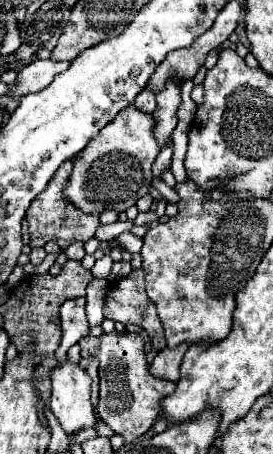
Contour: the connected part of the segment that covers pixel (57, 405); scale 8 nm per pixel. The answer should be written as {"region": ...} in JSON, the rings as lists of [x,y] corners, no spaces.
{"region":[[[66,360],[52,372],[50,410],[66,434],[94,428],[98,414],[90,402],[90,376],[78,364]]]}

